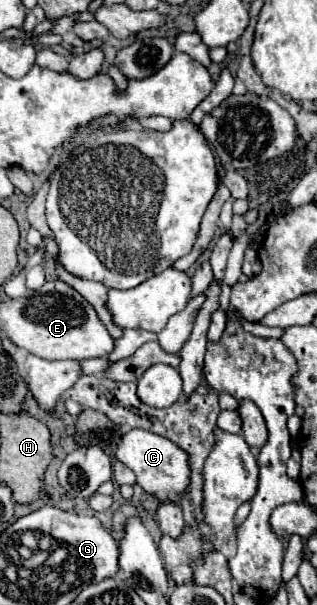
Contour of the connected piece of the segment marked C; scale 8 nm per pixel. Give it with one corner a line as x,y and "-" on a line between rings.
146,429
128,431
118,445
116,459
130,467
136,473
138,485
158,501
178,503
182,499
182,493
186,493
186,489
190,487
190,455
184,449
178,449
174,441
158,437
156,433
150,433

